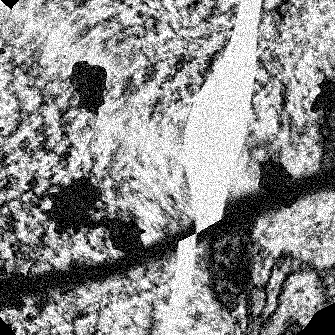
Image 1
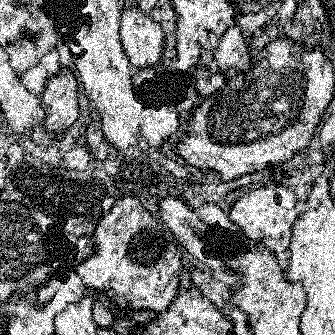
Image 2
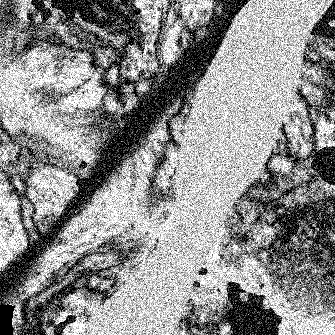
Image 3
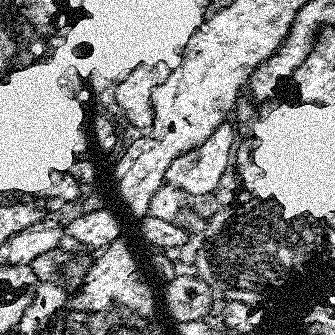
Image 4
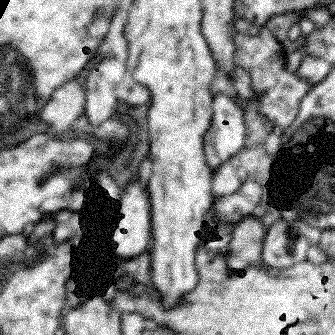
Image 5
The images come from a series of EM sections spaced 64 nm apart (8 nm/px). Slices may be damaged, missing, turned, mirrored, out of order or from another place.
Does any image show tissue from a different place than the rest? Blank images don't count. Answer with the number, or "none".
1

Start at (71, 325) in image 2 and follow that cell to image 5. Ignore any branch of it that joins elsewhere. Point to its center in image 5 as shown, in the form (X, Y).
(328, 42)

